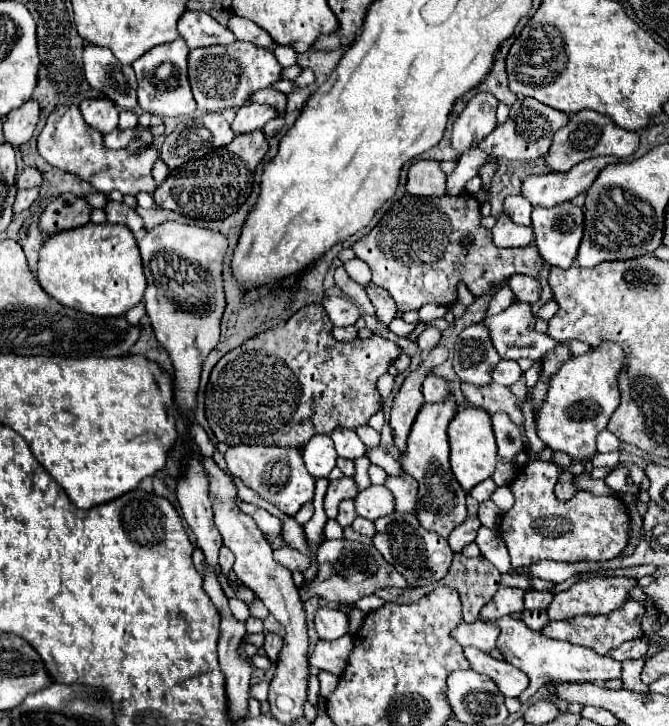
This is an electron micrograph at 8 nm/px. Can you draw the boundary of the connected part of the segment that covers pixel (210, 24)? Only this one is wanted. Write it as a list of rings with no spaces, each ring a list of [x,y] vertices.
[[[185,10],[179,18],[177,30],[185,38],[189,48],[235,42],[235,36],[231,34],[229,28],[221,26],[219,22],[215,22],[215,18],[211,18],[209,14],[203,14],[203,12]]]

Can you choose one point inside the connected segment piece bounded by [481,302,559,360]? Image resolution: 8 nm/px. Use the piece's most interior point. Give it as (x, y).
(512, 332)

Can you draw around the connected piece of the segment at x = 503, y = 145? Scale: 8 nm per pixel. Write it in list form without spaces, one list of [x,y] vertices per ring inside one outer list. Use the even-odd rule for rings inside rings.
[[[519,98],[511,106],[509,120],[501,126],[497,126],[483,142],[479,142],[479,148],[485,150],[493,158],[509,158],[509,160],[537,160],[543,154],[547,154],[551,146],[553,134],[567,124],[567,114],[561,110],[551,110],[549,106],[543,106],[541,102],[535,102],[535,98]]]

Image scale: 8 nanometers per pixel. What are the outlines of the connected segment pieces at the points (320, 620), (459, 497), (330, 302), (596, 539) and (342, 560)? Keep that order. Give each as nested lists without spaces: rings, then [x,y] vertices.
[[[319,608],[315,614],[315,630],[323,640],[337,640],[349,632],[349,618],[337,608]]]
[[[449,394],[443,402],[435,402],[435,404],[425,402],[415,418],[413,428],[411,428],[407,452],[401,458],[403,470],[419,482],[417,518],[419,518],[421,526],[425,530],[441,534],[443,538],[449,538],[449,534],[467,518],[465,492],[449,468],[447,426],[451,422],[451,418],[455,416],[455,412],[457,412],[457,402],[455,402],[453,394]]]
[[[323,296],[321,304],[327,310],[327,316],[333,322],[333,326],[351,326],[361,316],[359,308],[351,300],[341,296]]]
[[[529,460],[511,482],[515,504],[503,514],[499,536],[505,540],[513,566],[529,566],[539,560],[605,562],[625,550],[629,516],[621,498],[577,492],[569,502],[559,502],[553,494],[559,474],[561,468],[553,462]]]
[[[325,540],[317,550],[317,574],[313,580],[299,586],[299,598],[307,602],[309,598],[321,598],[327,602],[349,602],[355,604],[363,596],[375,594],[379,588],[409,588],[407,580],[375,550],[375,546],[365,546],[351,540]]]

